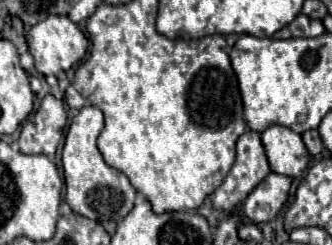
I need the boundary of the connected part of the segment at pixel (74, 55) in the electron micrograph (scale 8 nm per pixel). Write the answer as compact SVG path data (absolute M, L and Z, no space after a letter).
M47 16L43 22L35 24L29 30L27 44L29 44L29 52L35 58L35 68L45 76L59 74L61 70L67 72L71 66L75 66L79 60L83 60L87 46L89 46L85 34L79 30L79 26L75 22L69 20L69 16Z

